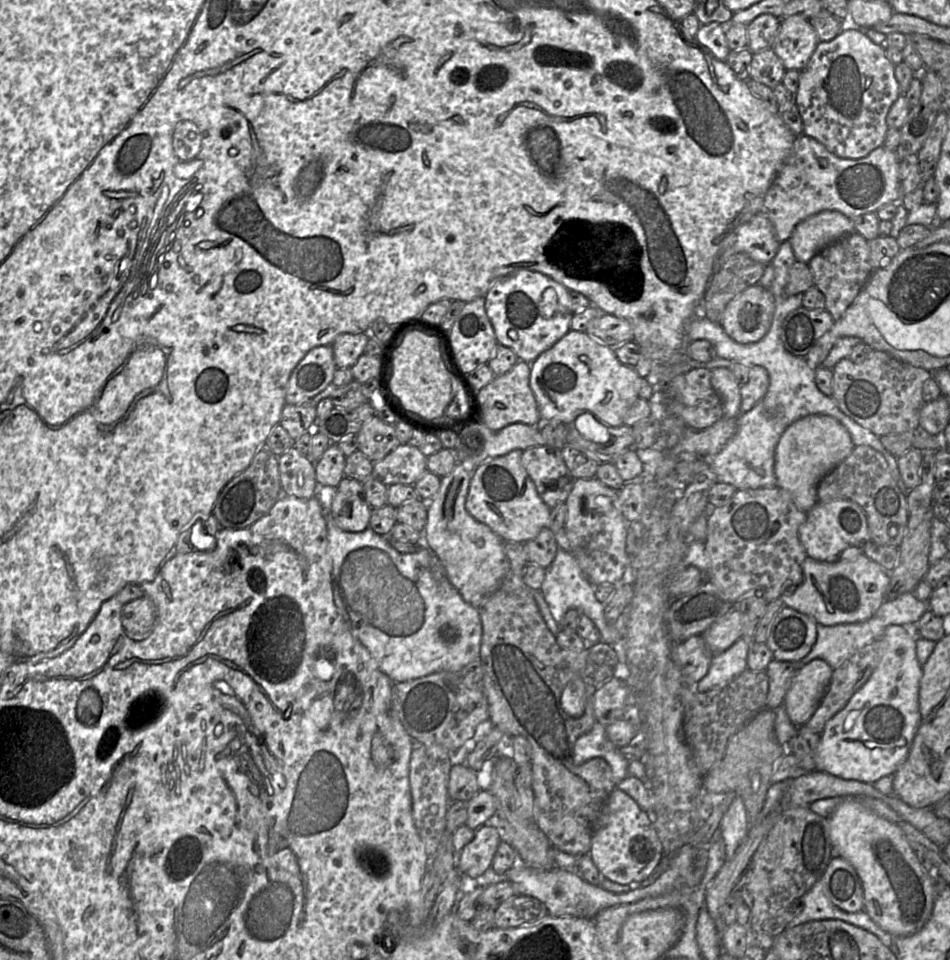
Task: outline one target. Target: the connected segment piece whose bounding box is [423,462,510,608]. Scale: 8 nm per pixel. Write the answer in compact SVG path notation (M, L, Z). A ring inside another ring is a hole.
M457 462L452 472L441 478L439 491L428 502L427 523L423 530L425 546L439 559L450 583L462 598L475 608L499 587L510 571L503 540L489 526L471 516L465 506L476 467L472 462Z

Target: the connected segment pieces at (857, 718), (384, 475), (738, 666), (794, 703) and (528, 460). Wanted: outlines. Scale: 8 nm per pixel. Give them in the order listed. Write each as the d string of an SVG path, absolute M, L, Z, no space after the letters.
M899 625L888 626L880 637L880 660L876 668L865 682L865 684L850 698L847 704L837 712L824 726L820 734L820 741L815 753L815 769L819 772L826 772L845 780L856 780L864 783L873 784L878 779L893 775L906 760L915 733L920 723L919 713L919 685L922 677L922 665L919 664L916 656L915 633L912 628Z
M399 444L385 458L373 462L372 477L387 486L414 485L427 471L427 458L418 447Z
M741 637L725 651L714 654L707 673L694 685L696 691L706 692L724 686L741 674L747 668L750 644Z
M814 659L793 676L783 706L795 726L804 725L819 706L830 683L833 668Z
M547 445L530 447L523 451L521 463L550 509L565 503L576 479L570 474L561 449Z

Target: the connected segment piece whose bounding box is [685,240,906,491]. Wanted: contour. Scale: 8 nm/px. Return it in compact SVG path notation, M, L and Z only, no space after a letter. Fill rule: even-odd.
M786 240L780 243L771 262L774 269L774 279L769 288L775 300L775 311L768 332L758 342L747 344L735 342L720 324L710 321L701 313L690 320L686 326L687 343L694 340L707 340L714 347L717 358L724 358L748 367L762 366L769 375L769 386L765 396L751 410L737 417L737 430L734 436L717 454L709 458L709 467L715 473L717 482L730 484L736 490L776 486L775 448L781 435L788 426L798 419L812 414L823 414L834 417L846 428L854 446L868 446L882 454L898 487L902 491L906 491L900 478L898 457L885 449L879 436L863 428L844 414L831 396L821 393L815 384L815 369L808 366L804 357L792 355L783 346L780 338L783 321L789 313L802 306L804 294L798 293L791 296L785 294L788 274L795 261L790 241Z

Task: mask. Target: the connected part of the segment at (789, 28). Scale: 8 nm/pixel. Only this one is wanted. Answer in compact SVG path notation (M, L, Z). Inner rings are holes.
M789 16L780 20L772 49L786 70L801 71L818 43L817 33L808 19Z

